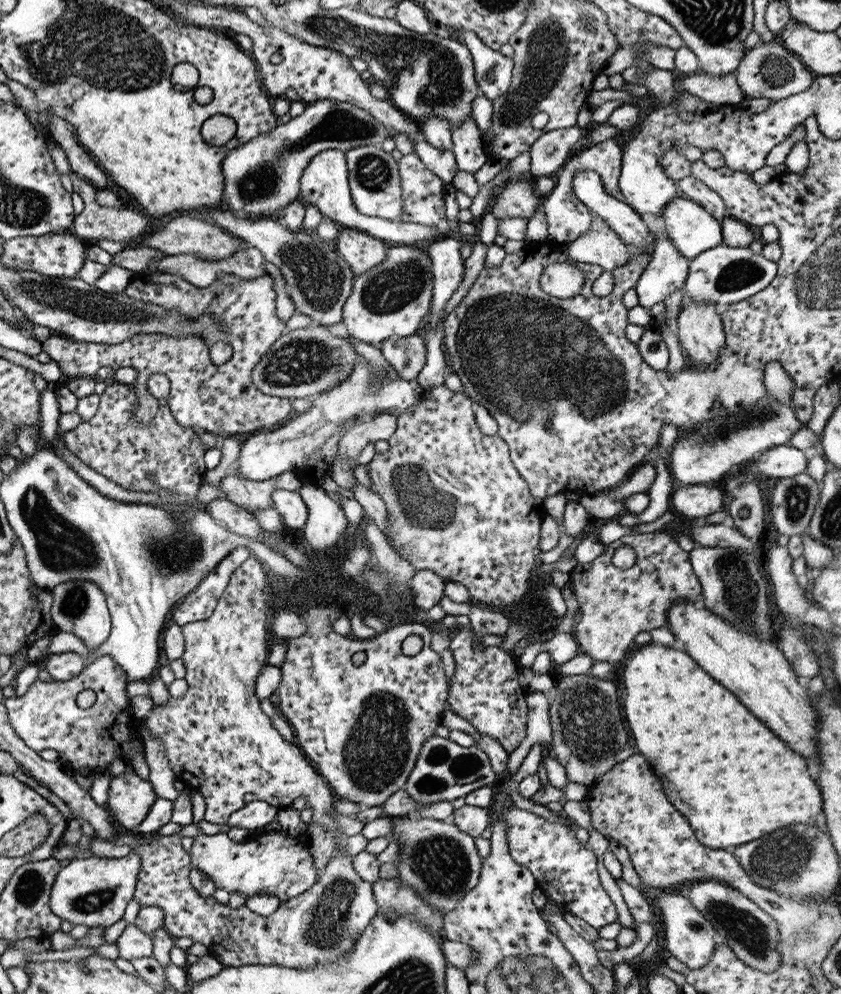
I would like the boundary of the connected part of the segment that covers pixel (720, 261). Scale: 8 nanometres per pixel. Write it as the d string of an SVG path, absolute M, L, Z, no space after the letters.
M719 244L700 252L688 264L688 273L681 290L693 302L707 302L719 307L739 302L765 288L776 275L776 262L753 254L749 248L731 248Z

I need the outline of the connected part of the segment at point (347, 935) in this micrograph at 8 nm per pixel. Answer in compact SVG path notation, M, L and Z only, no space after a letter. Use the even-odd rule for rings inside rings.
M118 834L115 843L119 845L131 845L131 851L139 855L140 868L135 883L133 899L141 906L153 906L163 911L162 928L172 938L190 938L193 942L205 945L208 954L221 962L225 967L239 967L248 964L277 965L282 967L307 969L315 963L337 961L341 955L345 955L355 939L361 935L361 931L367 927L370 920L376 915L377 904L373 898L372 884L361 880L352 867L352 856L343 851L343 844L337 845L331 859L319 872L315 883L306 891L280 902L273 914L269 916L257 916L244 904L234 909L227 904L218 903L213 896L205 898L199 896L189 880L189 852L185 852L181 846L181 837L177 834L157 837L143 836L133 838Z

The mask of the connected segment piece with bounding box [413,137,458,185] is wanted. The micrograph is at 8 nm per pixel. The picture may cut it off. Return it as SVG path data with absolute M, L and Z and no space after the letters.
M418 138L413 148L419 160L443 182L444 185L452 184L455 171L458 170L451 151L432 148L431 145Z

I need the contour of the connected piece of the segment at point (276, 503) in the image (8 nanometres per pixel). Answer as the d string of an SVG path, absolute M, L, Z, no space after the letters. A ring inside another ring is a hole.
M275 489L271 492L273 508L289 530L301 529L307 518L307 508L297 491Z

